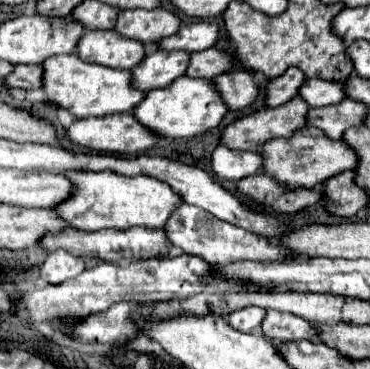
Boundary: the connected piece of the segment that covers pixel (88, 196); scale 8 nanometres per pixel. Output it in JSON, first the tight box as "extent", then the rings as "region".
{"extent":[55,172,179,232],"region":[[[69,172],[73,190],[67,200],[55,206],[57,216],[71,228],[95,232],[95,230],[127,230],[133,226],[163,228],[169,214],[179,204],[179,196],[163,182],[151,176],[123,176],[115,172]]]}

